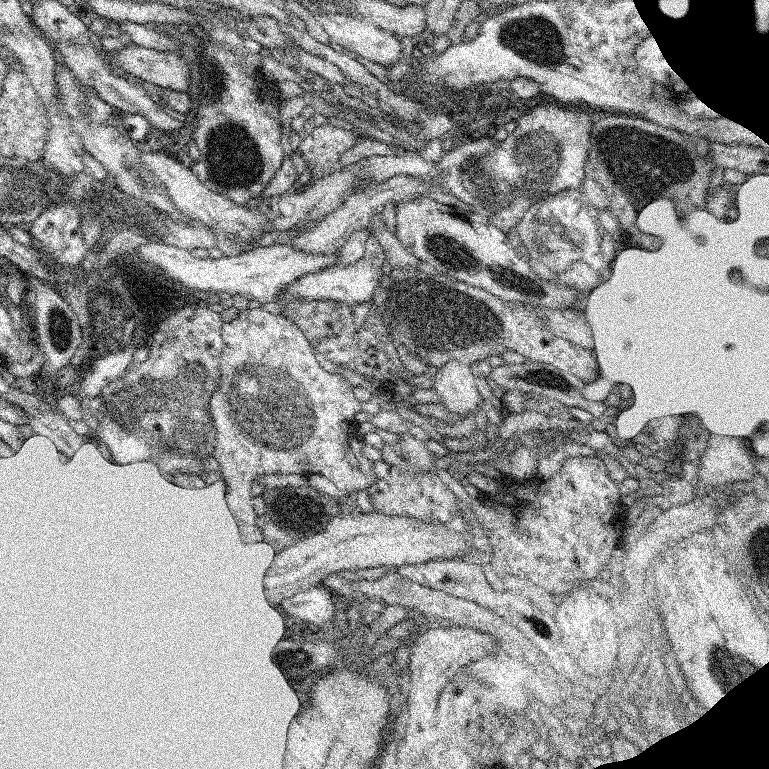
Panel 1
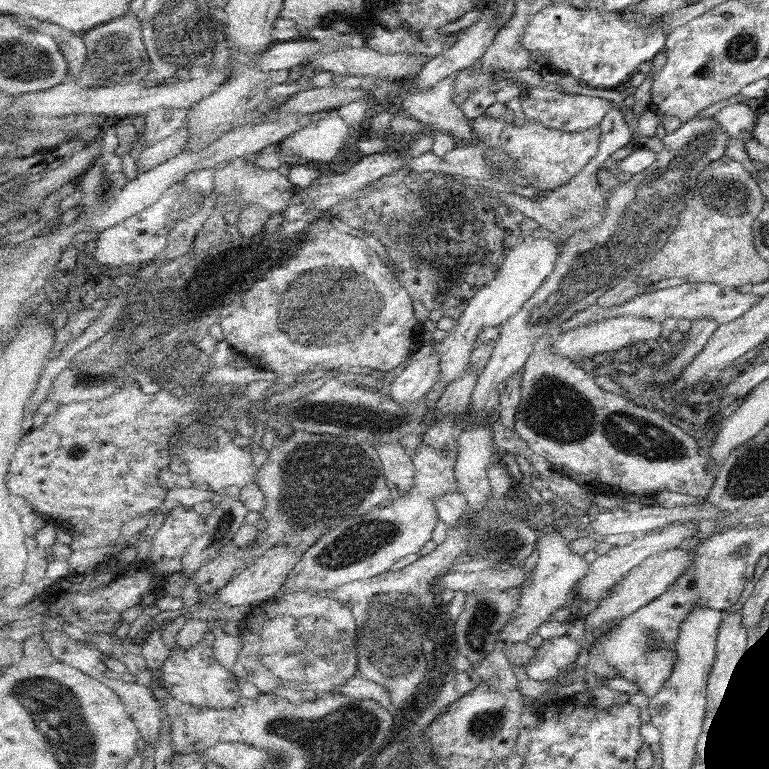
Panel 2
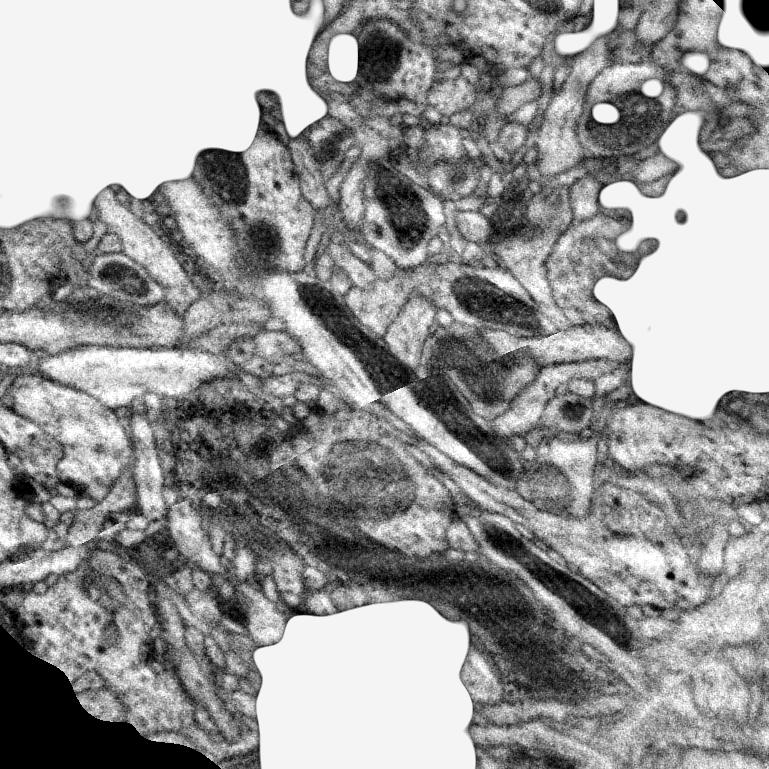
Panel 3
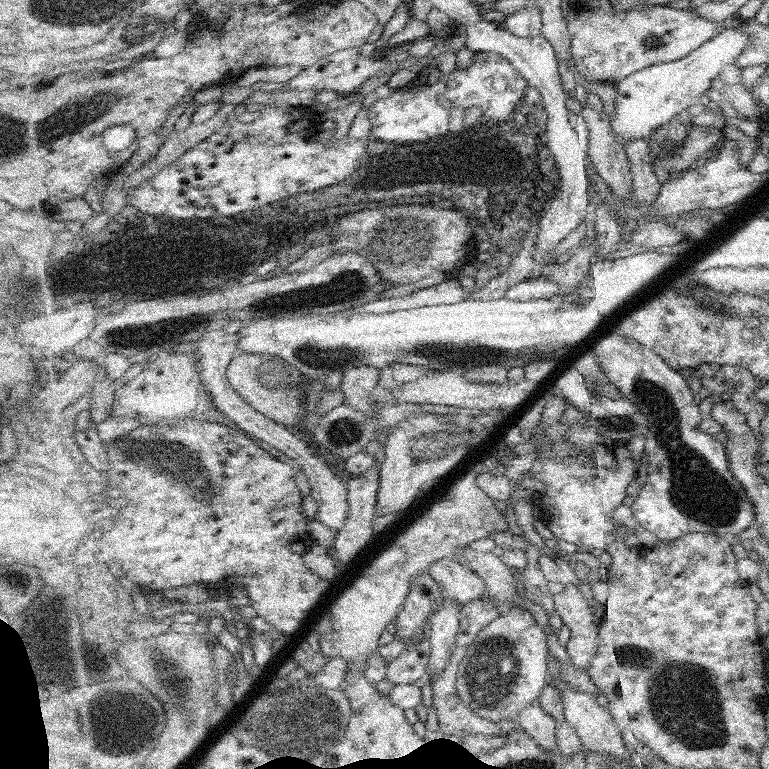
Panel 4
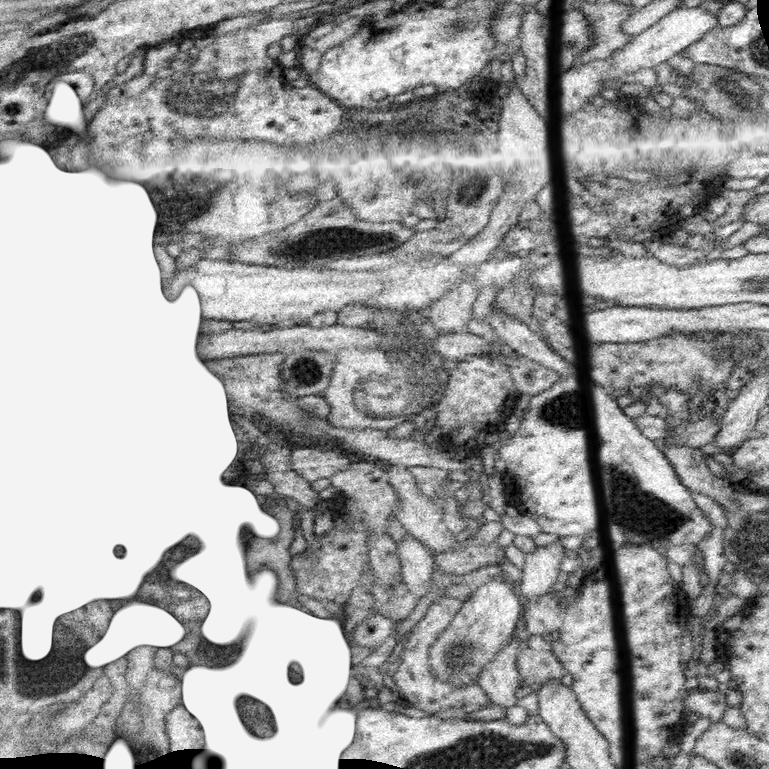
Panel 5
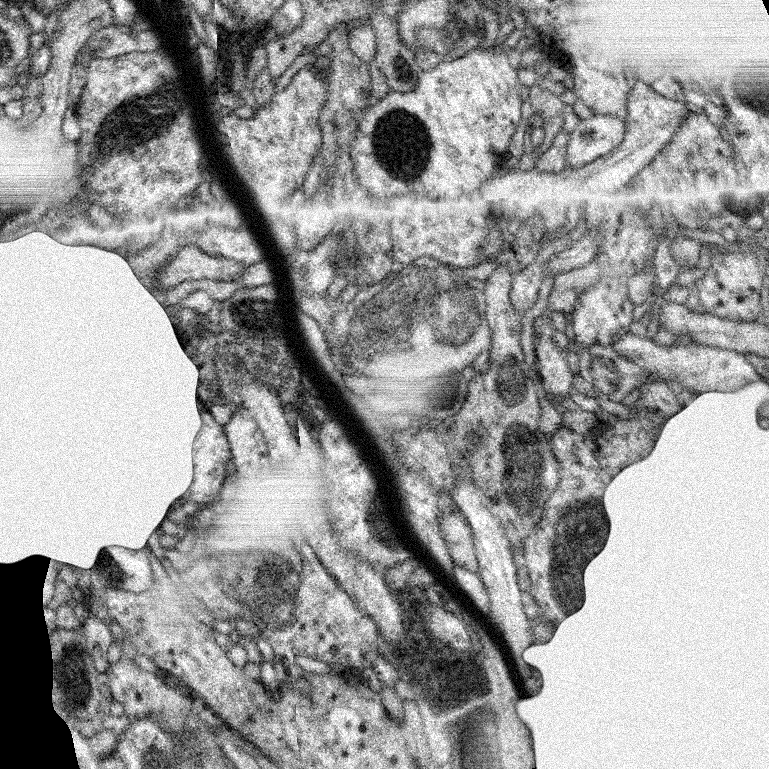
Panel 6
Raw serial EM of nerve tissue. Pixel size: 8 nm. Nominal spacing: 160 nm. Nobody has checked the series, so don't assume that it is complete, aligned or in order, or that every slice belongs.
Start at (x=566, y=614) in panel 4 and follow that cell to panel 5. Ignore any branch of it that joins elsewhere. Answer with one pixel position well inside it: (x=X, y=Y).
(x=542, y=569)

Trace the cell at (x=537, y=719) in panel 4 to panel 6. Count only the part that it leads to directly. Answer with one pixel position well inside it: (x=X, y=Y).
(x=653, y=118)

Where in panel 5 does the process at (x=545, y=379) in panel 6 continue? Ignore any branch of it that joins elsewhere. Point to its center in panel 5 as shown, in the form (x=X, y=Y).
(x=313, y=464)

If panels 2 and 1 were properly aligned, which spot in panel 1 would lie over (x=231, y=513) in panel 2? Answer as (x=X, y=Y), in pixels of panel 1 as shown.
(x=499, y=376)

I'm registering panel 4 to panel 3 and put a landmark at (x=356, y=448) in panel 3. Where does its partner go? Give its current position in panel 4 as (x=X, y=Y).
(x=442, y=253)

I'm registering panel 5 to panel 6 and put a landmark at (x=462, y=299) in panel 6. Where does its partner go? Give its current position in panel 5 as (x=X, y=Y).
(x=398, y=408)

